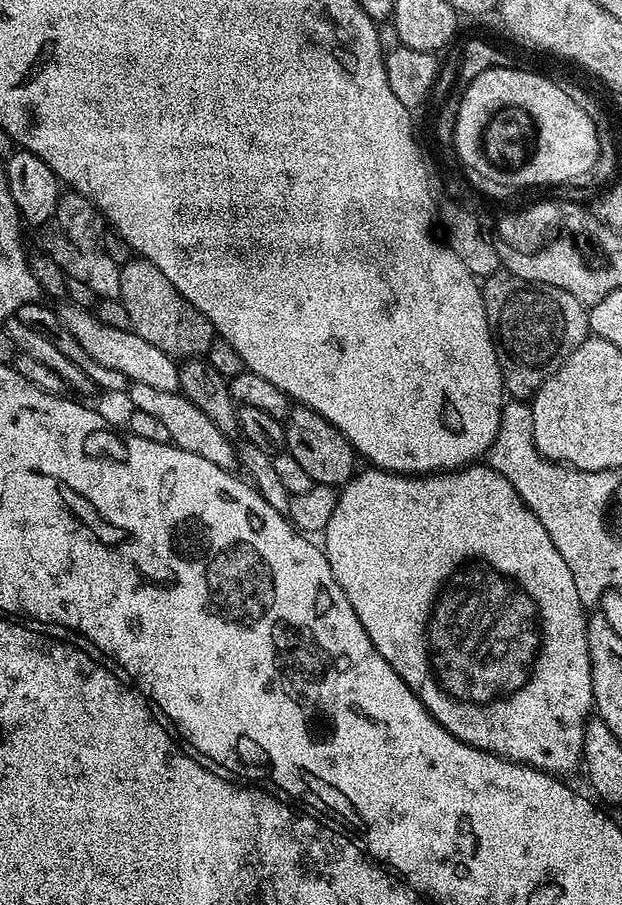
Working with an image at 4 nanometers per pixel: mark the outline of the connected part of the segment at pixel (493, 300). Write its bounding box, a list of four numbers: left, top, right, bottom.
[482,270,589,401]

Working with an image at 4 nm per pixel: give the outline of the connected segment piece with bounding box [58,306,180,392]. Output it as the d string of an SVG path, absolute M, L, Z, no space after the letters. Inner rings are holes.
M64 306L68 308L59 309L58 315L64 321L66 330L74 334L79 342L80 348L94 358L102 366L110 370L118 370L130 382L154 386L154 390L163 392L175 392L180 386L180 369L177 361L168 356L158 346L150 346L146 338L131 330L114 330L114 326L106 326L89 309L75 306Z

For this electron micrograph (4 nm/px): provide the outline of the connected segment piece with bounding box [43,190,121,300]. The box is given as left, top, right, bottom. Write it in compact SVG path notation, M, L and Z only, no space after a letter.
M71 190L65 191L46 225L46 231L48 241L45 242L43 251L54 262L58 262L58 266L62 266L67 276L78 278L78 282L86 282L86 286L94 290L97 298L115 300L119 297L121 265L116 264L110 254L106 254L106 221L86 197Z

